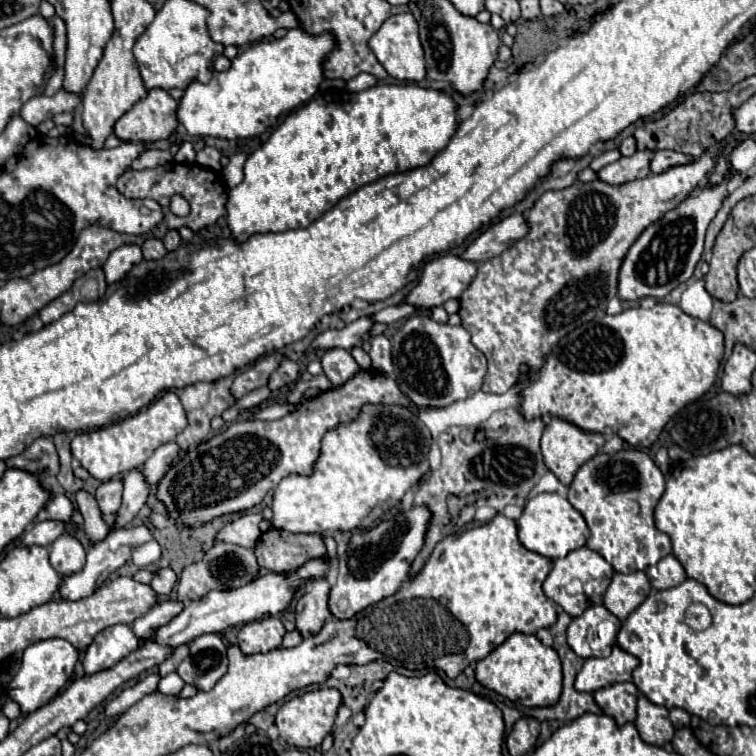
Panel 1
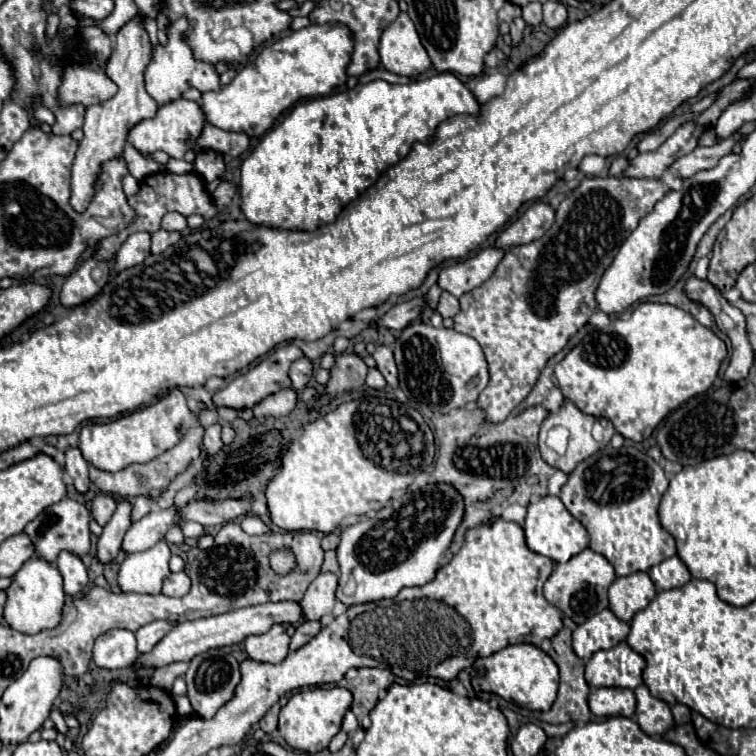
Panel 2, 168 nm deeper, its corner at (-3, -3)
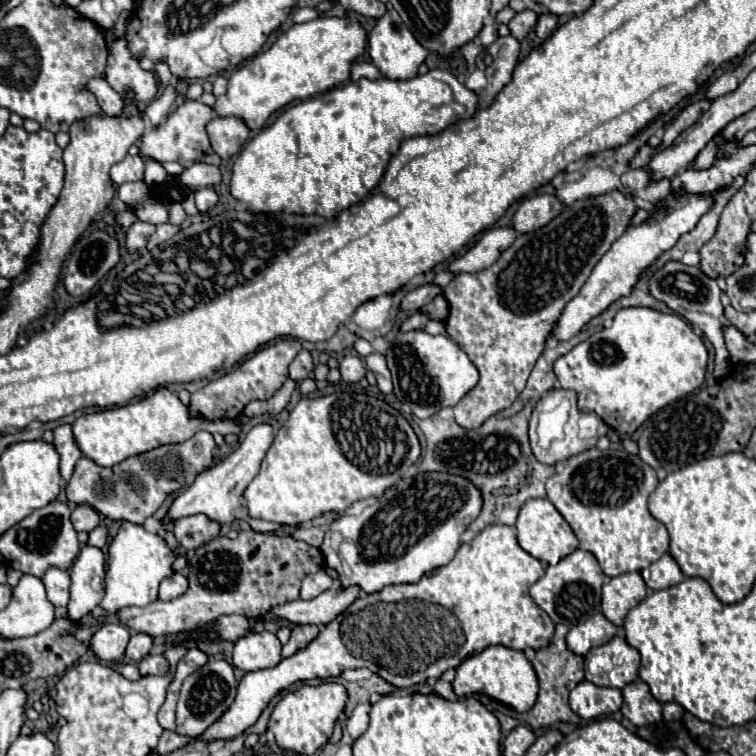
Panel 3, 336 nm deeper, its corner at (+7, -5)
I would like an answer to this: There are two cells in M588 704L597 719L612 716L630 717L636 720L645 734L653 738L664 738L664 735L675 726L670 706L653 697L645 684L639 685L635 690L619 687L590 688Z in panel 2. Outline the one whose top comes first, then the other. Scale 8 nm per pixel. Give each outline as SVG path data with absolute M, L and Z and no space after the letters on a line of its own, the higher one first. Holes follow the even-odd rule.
M645 684L636 687L634 693L637 699L635 720L639 728L653 738L664 738L675 726L670 706L653 697Z
M619 687L590 688L588 704L597 719L612 716L635 719L637 699L634 689Z

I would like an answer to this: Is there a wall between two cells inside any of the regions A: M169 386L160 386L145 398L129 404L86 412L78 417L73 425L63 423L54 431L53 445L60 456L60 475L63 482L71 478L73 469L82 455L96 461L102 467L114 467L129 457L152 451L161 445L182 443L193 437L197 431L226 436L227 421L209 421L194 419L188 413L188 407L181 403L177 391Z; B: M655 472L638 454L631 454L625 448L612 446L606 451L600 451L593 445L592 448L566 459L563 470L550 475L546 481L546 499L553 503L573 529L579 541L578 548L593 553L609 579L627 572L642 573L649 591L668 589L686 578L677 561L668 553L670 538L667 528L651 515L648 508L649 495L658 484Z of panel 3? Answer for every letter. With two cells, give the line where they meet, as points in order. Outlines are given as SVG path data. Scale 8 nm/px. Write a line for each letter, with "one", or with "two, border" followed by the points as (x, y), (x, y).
A: two, border (72, 425), (72, 434), (82, 454)
B: two, border (667, 553), (665, 552), (640, 572)

